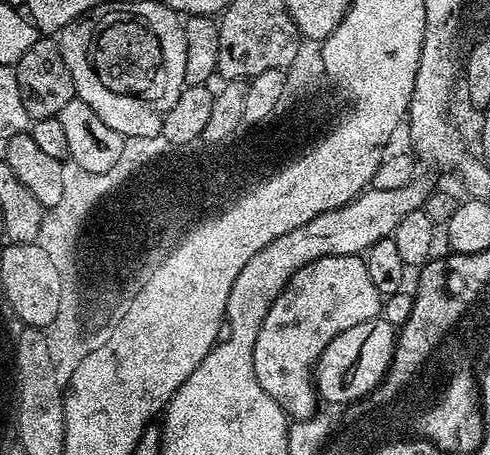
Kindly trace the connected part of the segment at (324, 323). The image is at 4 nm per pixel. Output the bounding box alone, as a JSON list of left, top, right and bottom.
[254,255,384,421]

